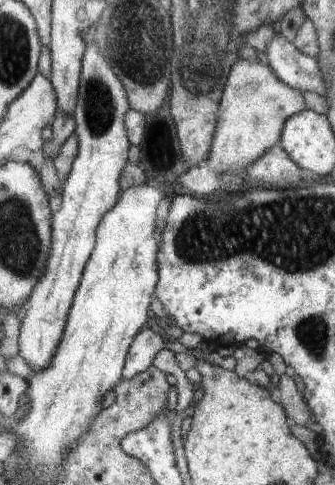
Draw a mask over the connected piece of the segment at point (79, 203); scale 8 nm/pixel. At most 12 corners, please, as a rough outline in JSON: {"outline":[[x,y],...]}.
{"outline":[[81,62],[78,152],[51,214],[19,354],[49,367],[128,162],[124,85]]}

